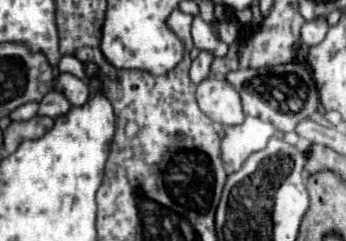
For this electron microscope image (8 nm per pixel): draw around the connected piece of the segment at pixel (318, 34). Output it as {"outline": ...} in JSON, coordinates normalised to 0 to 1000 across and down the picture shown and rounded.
{"outline":[[[916,71],[905,87],[882,87],[882,104],[870,112],[870,170],[899,195],[899,187],[922,187],[945,137],[951,104],[939,71]]]}

